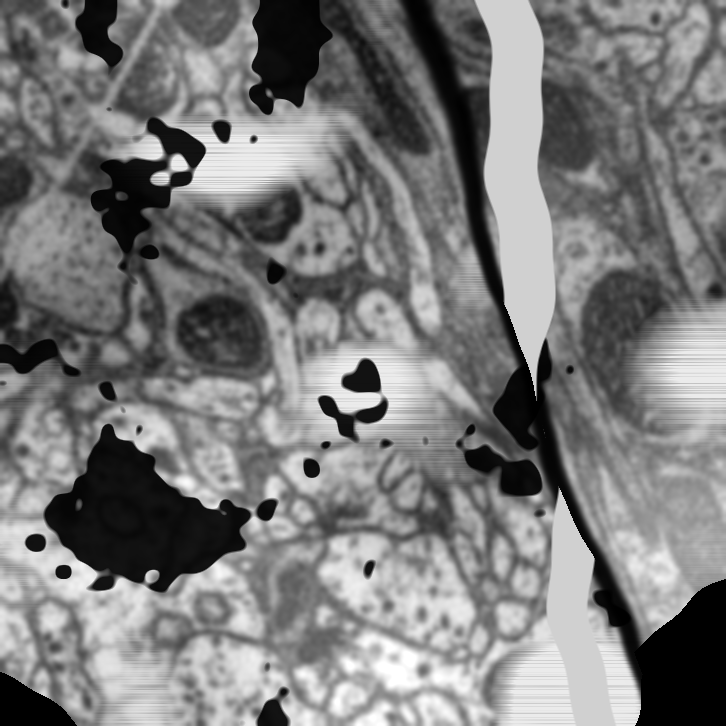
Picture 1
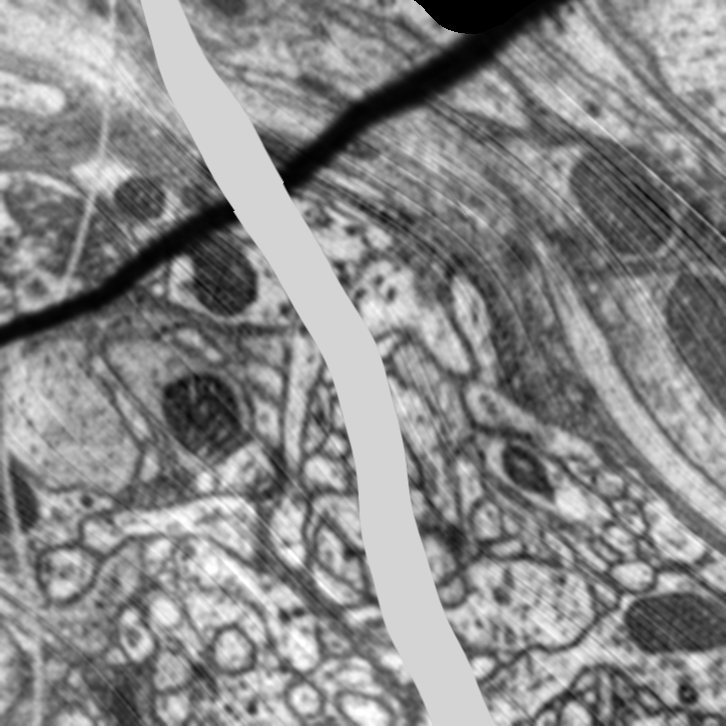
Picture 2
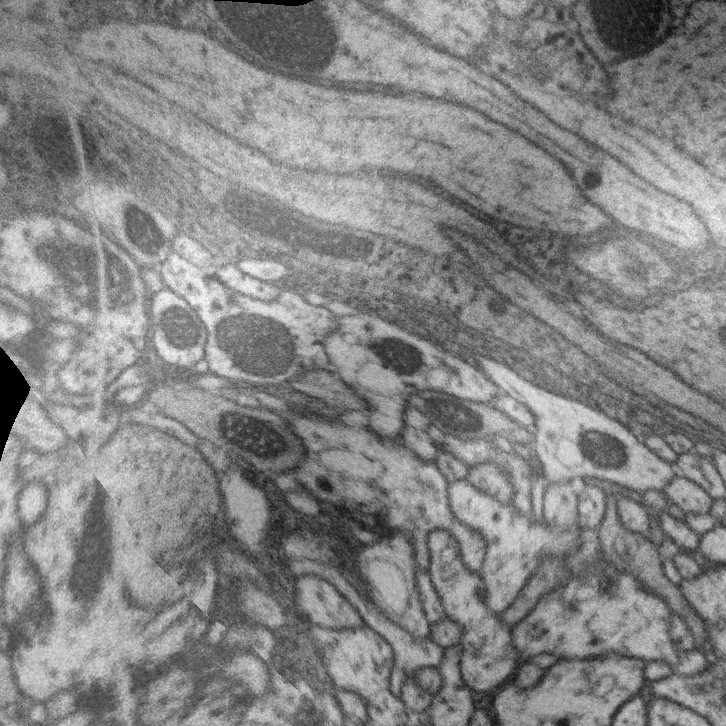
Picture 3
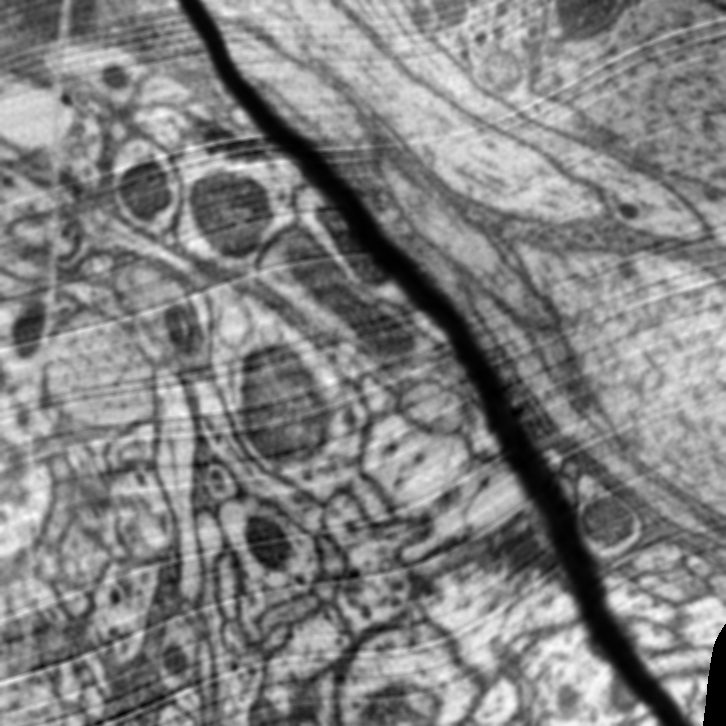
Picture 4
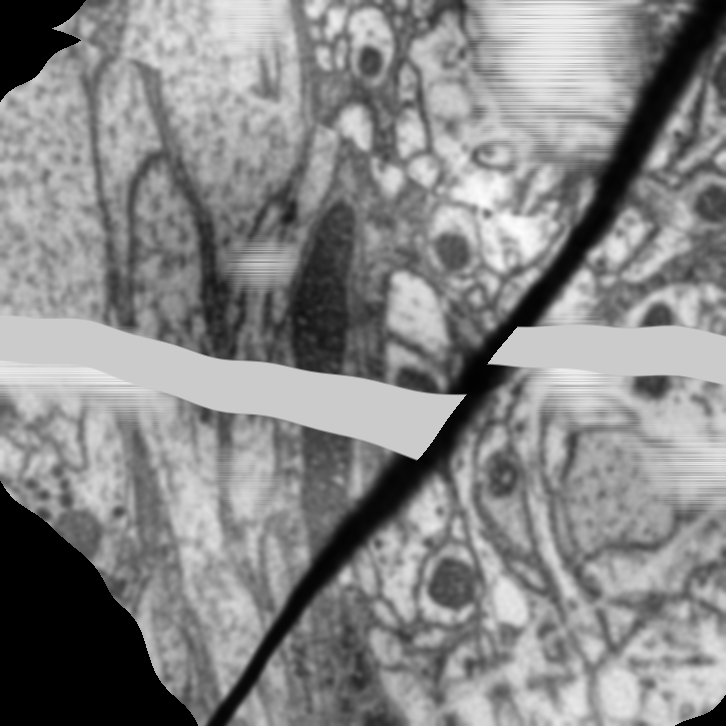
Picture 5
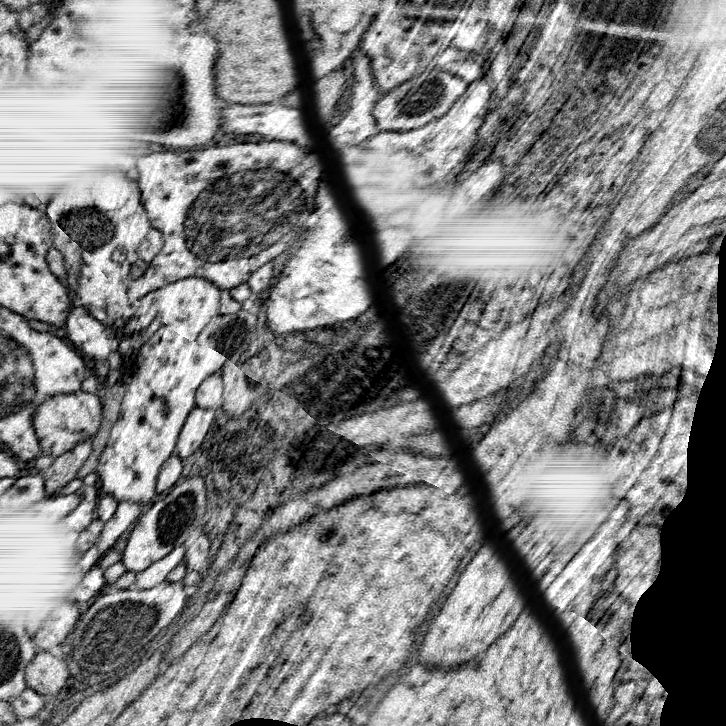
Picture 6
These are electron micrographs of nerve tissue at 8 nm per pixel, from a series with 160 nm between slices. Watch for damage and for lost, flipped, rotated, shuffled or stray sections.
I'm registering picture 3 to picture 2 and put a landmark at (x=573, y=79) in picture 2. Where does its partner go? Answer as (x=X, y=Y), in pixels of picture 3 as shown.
(x=604, y=160)

